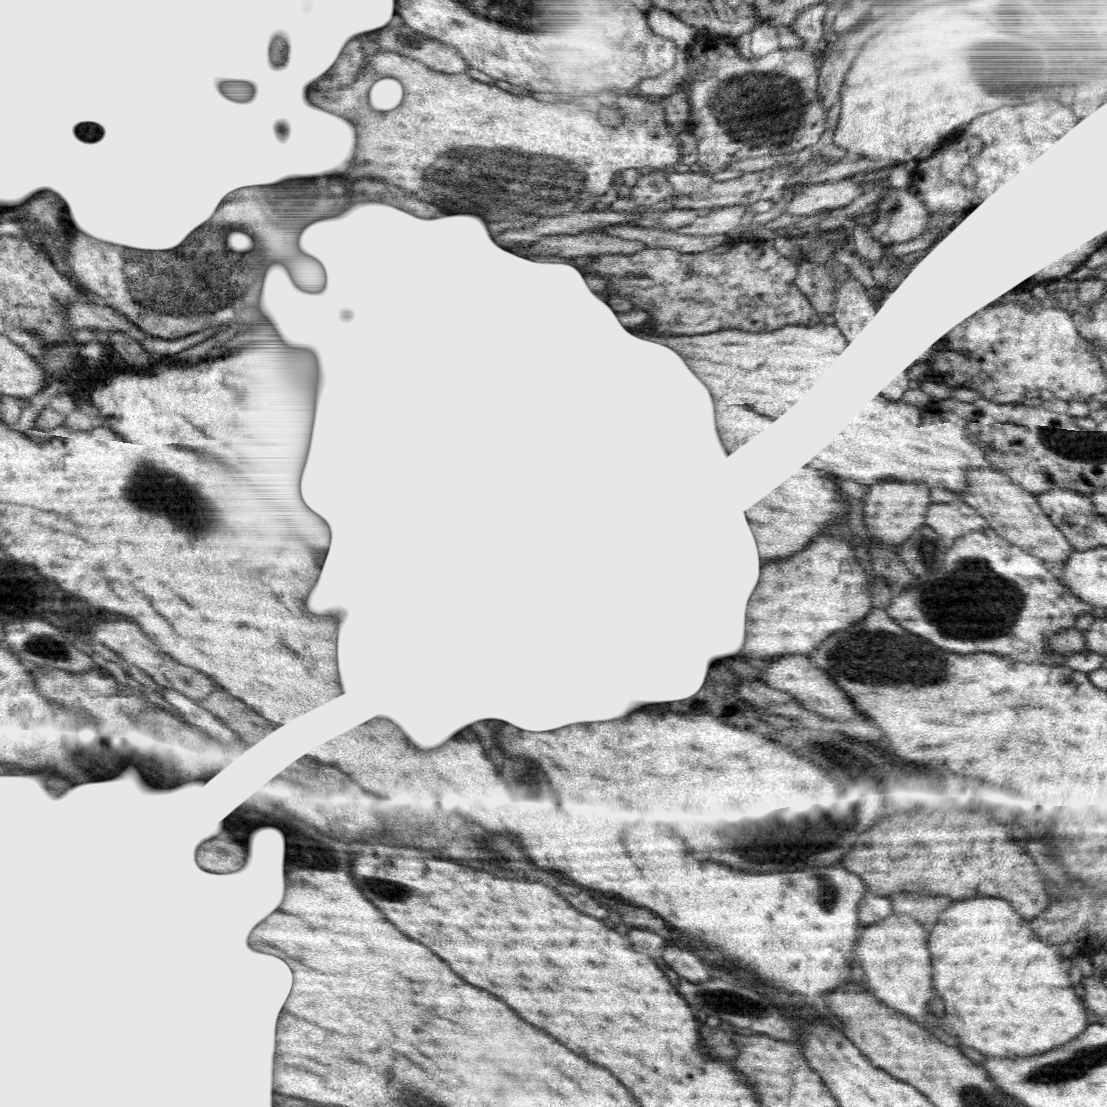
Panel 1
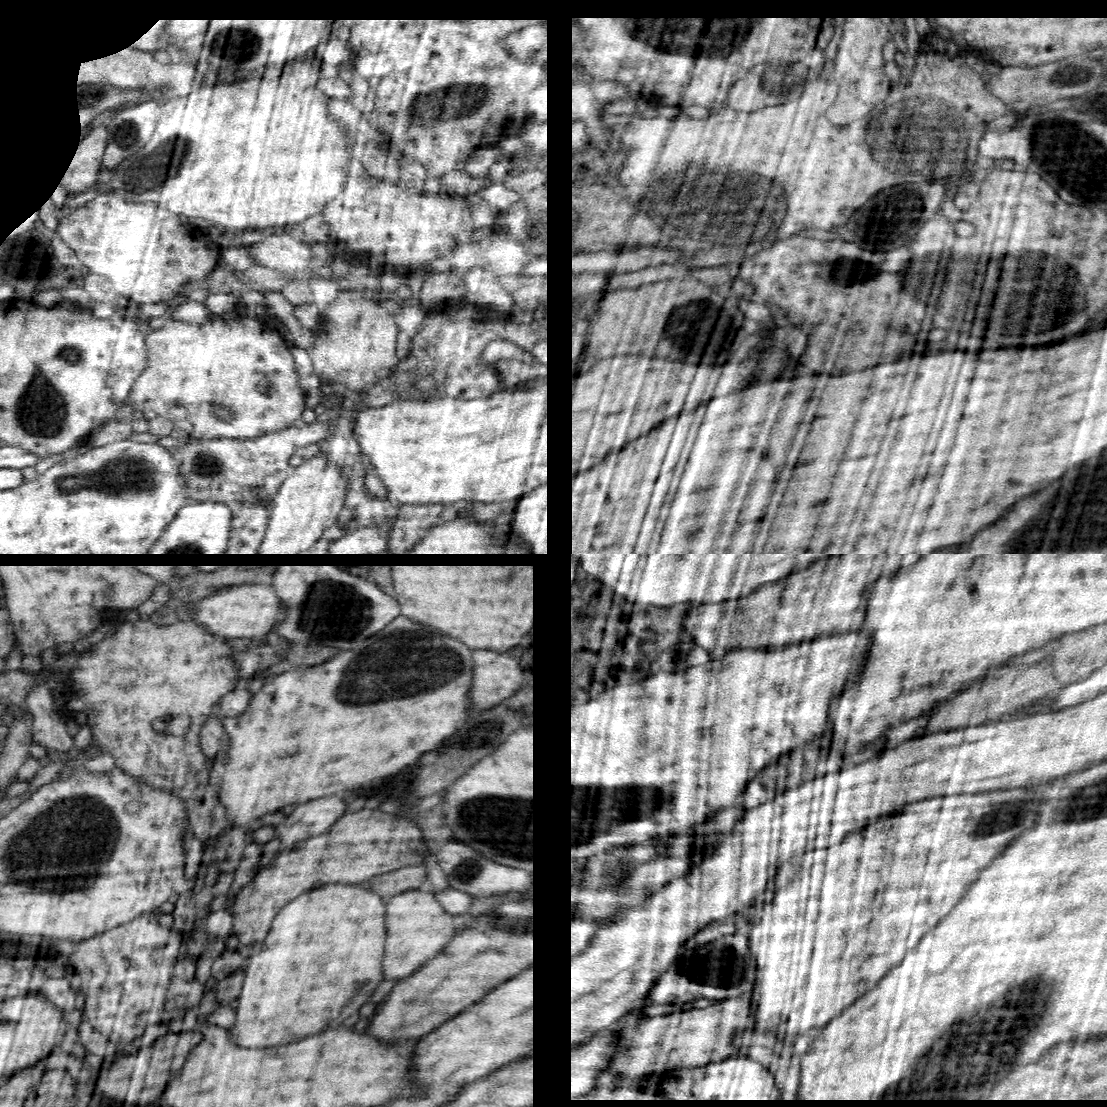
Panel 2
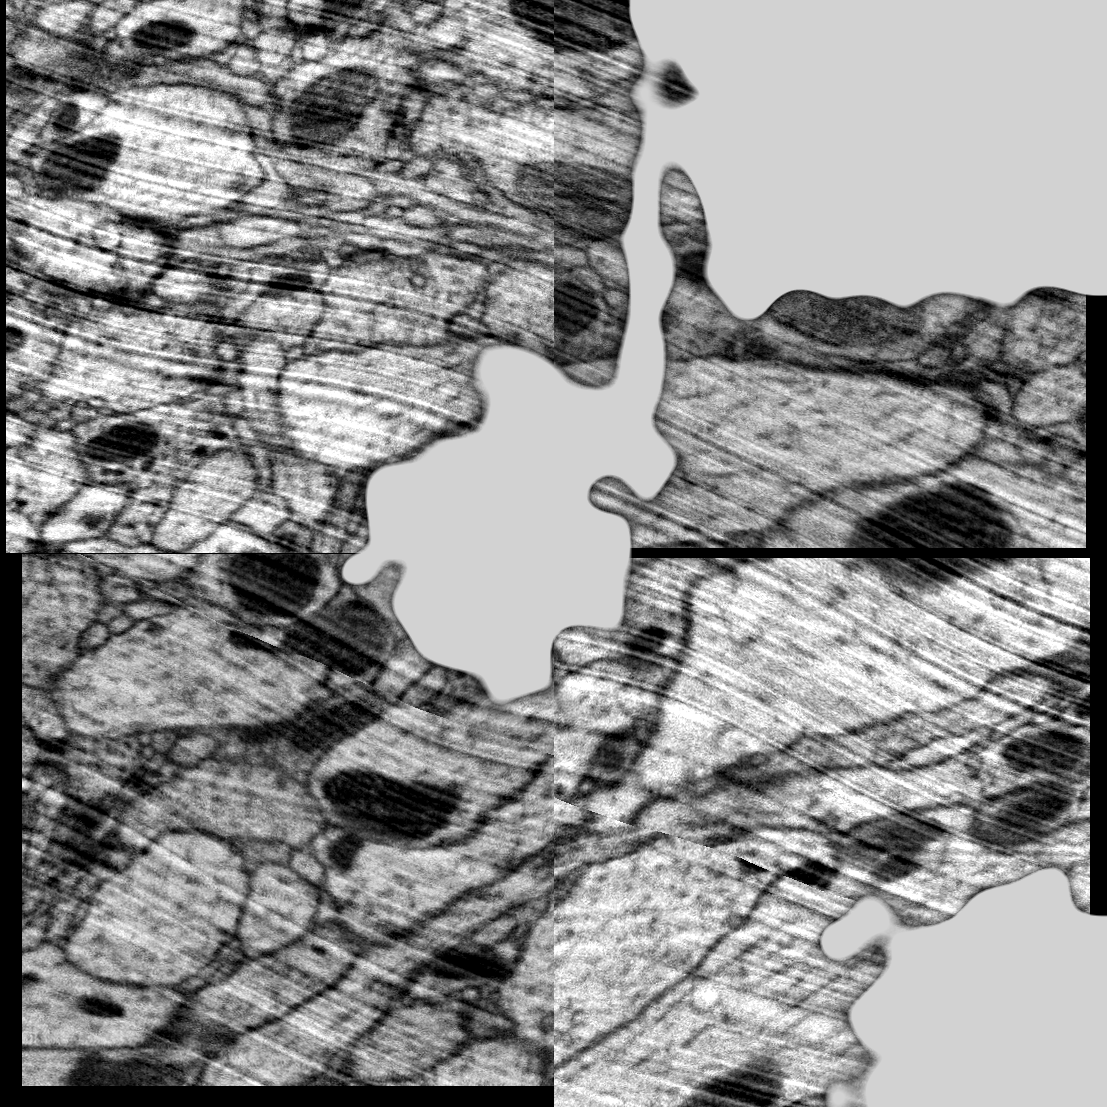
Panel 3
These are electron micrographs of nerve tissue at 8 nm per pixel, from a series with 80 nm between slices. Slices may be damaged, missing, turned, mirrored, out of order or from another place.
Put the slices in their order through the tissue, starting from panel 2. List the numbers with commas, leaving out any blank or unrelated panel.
2, 3, 1

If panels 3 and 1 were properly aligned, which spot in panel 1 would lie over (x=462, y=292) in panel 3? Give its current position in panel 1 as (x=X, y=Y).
(x=639, y=284)

